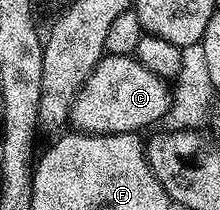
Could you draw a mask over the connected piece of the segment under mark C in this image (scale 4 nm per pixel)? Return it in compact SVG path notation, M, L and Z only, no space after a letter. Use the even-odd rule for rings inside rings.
M104 55L97 67L85 79L81 91L71 108L70 124L80 133L139 133L143 129L150 130L164 120L171 109L172 90L168 82L158 77L149 67L141 67L141 63L134 56Z

